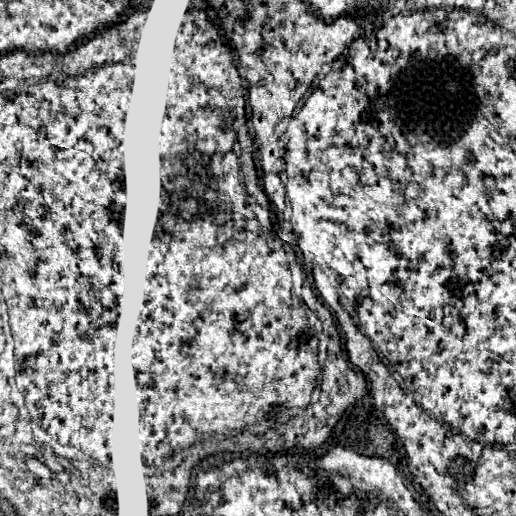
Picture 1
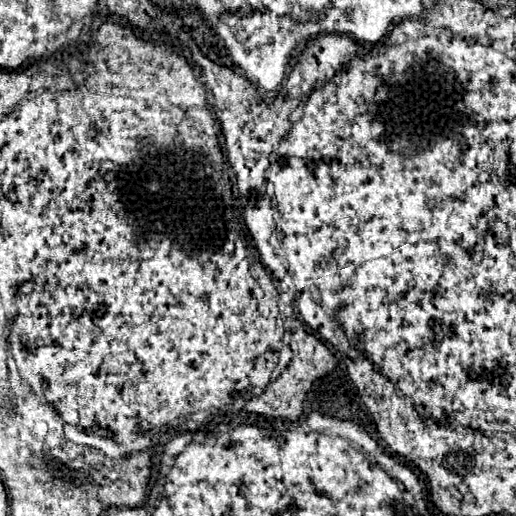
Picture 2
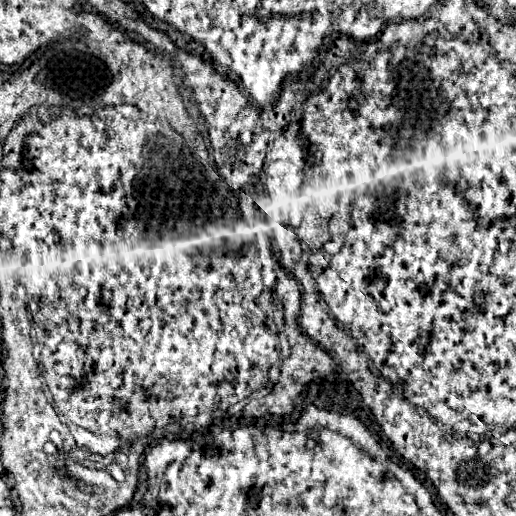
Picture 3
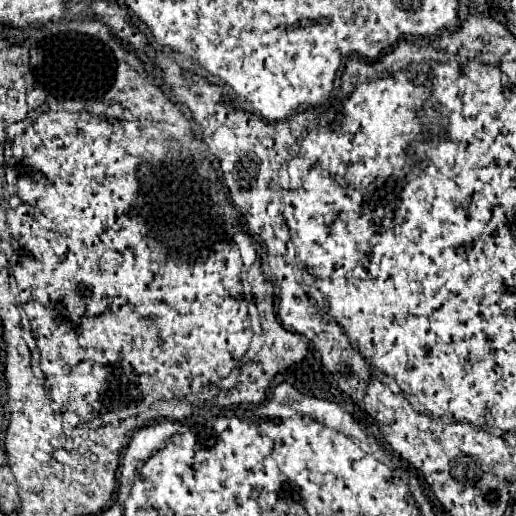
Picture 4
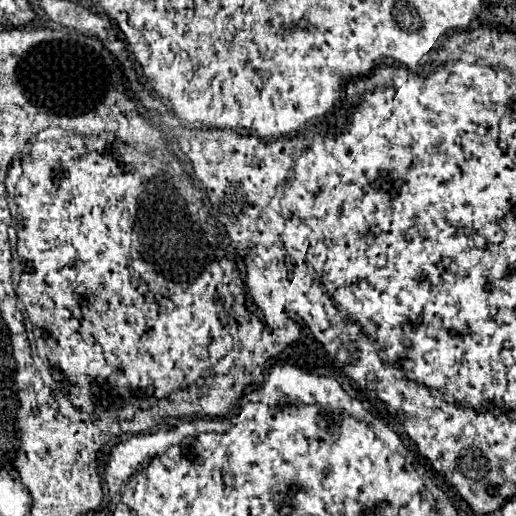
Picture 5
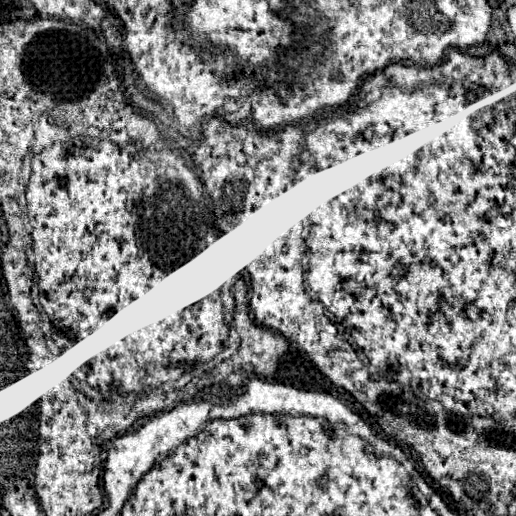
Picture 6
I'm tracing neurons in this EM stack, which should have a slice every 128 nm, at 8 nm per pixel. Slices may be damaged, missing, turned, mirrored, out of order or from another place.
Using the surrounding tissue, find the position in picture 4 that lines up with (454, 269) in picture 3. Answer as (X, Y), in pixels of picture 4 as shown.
(454, 277)

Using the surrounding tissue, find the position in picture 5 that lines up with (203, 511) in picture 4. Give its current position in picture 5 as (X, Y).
(204, 507)

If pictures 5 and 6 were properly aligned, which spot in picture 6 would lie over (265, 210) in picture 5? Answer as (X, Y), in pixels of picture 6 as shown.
(266, 182)

